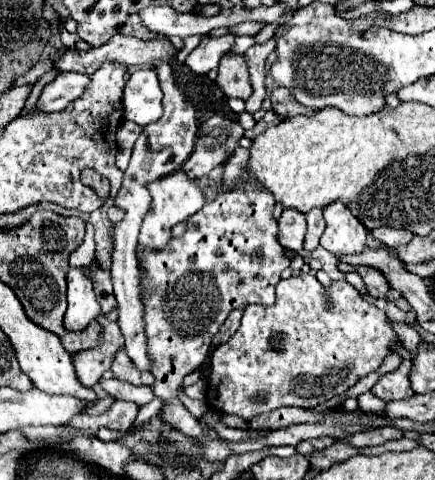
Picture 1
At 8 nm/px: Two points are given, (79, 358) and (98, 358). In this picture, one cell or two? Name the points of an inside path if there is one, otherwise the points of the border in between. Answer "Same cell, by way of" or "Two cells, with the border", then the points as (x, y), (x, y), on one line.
Same cell, by way of (88, 357)

